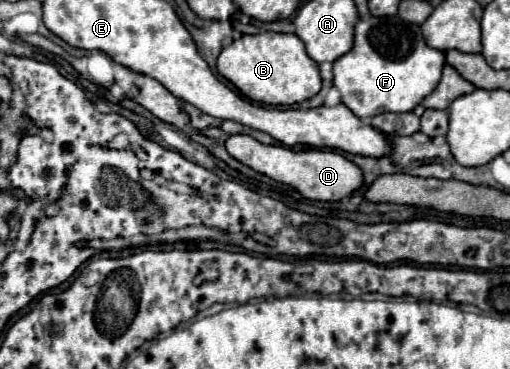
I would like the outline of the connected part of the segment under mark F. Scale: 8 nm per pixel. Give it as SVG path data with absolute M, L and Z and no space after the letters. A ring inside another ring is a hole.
M370 17L360 19L354 27L354 47L334 61L334 87L342 95L342 103L360 119L370 119L374 115L392 111L406 113L412 111L426 95L434 91L440 81L444 67L444 53L438 49L430 49L420 33L420 27L414 23L406 23L400 17Z

